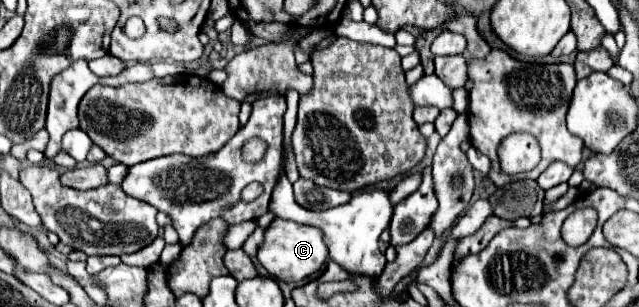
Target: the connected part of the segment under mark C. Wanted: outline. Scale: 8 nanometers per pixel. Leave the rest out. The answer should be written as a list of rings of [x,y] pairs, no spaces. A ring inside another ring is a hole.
[[[277,218],[265,232],[265,242],[259,246],[257,258],[267,268],[267,272],[277,280],[293,280],[299,282],[311,274],[315,274],[329,258],[327,244],[323,238],[323,232],[313,226],[297,224],[291,220]]]

